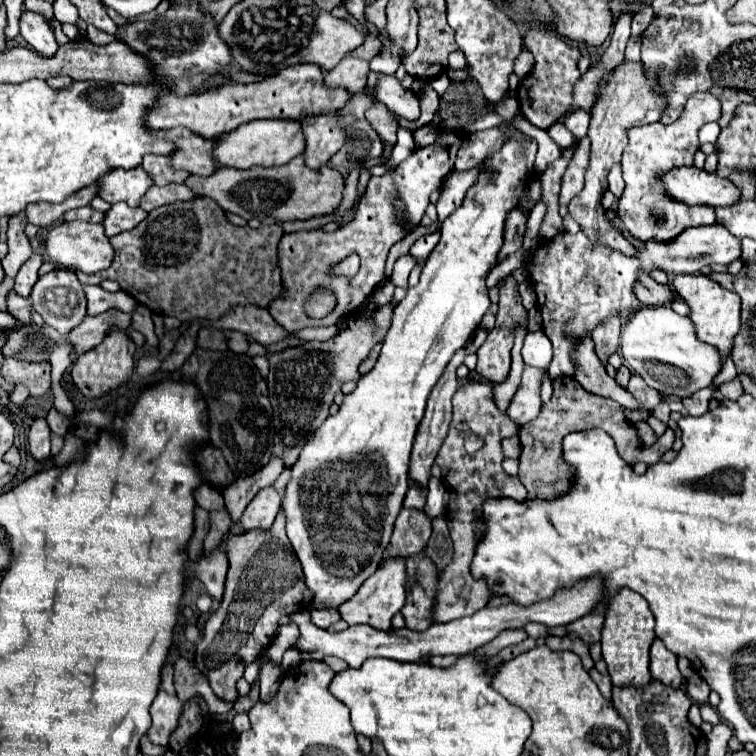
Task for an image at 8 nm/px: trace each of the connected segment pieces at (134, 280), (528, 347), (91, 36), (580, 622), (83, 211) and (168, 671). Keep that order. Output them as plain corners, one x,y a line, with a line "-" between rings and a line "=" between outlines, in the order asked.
202,196
188,202
156,208
134,230
110,238
116,254
108,270
96,274
84,274
80,270
75,273
83,285
98,285
102,280
116,280
124,292
160,316
174,316
182,322
196,318
220,320
238,304
256,304
266,308
280,294
282,280
278,266
278,242
282,234
284,232
278,224
260,228
234,226
226,220
224,210
214,200
=
542,330
526,334
524,346
522,346
522,358
524,358
524,364
528,366
548,368
552,360
552,342
542,334
=
88,26
88,28
86,28
86,36
88,36
88,40
90,40
92,44
100,44
100,46
114,40
112,34
106,34
104,30
98,30
98,28
94,28
94,26
=
592,610
590,614
586,614
586,616
578,618
576,622
568,624
566,630
580,634
580,638
586,644
596,644
596,642
600,642
602,626
604,626
604,614
600,614
598,610
=
84,206
84,208
76,208
76,210
66,212
66,214
64,214
64,220
90,220
90,222
102,222
102,220
104,220
104,214
92,210
90,206
=
166,664
162,668
162,680
160,680
160,688
158,688
156,700
150,706
152,726
150,726
146,736
150,738
152,744
168,744
170,732
176,728
178,716
180,716
182,706
184,706
184,702
180,702
176,698
172,674
174,674
172,666

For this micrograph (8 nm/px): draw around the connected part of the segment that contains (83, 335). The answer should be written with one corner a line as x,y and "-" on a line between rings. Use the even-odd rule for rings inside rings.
111,309
110,312
104,312
96,317
87,315
78,328
74,328
68,333
68,338
74,344
76,352
84,354
84,352
96,348
112,328
126,330
130,324
132,324
130,314

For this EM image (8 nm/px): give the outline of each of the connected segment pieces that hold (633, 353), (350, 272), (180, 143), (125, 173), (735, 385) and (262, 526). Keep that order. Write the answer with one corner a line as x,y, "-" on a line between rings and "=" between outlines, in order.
642,306
638,308
622,326
622,334
620,334
620,350
622,350
622,358
626,362
626,366
644,378
644,382
662,392
662,394
672,394
678,398
684,398
688,394
694,394
700,388
706,388
712,384
712,380
716,378
716,374
720,372
720,354
714,346
704,344
696,338
692,322
688,316
680,316
676,314
670,306
=
350,254
348,260
340,262
340,264
334,268
334,272
336,272
336,274
342,274
342,276
346,276
346,278
352,278
352,276
356,274
358,266
360,266
360,258
358,258
356,254
=
172,128
172,130
152,130
154,136
172,140
178,150
170,156
172,166
176,170
186,170
196,176
210,176
210,172
216,172
216,162
212,156
214,140
202,138
188,128
=
140,166
132,170
124,170
124,168
112,170
104,178
100,178
100,182
102,182
98,192
100,198
104,198
110,204
126,202
132,208
140,206
144,192
148,192
148,188
154,184
148,172
144,172
144,168
=
732,378
730,382
724,382
722,386
718,386
718,390
722,392
722,396
724,396
724,398
730,398
730,400
736,400
738,396
742,396
742,394
744,394
742,384
740,384
740,380
738,380
738,378
=
262,488
248,504
240,522
246,530
268,530
280,512
280,494
274,488

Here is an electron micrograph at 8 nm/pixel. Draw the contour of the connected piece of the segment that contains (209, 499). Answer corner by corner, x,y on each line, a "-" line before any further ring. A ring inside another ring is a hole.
200,484
194,492
194,500
198,506
202,506
204,510
218,510
224,506
224,500
218,492
214,492
208,484

